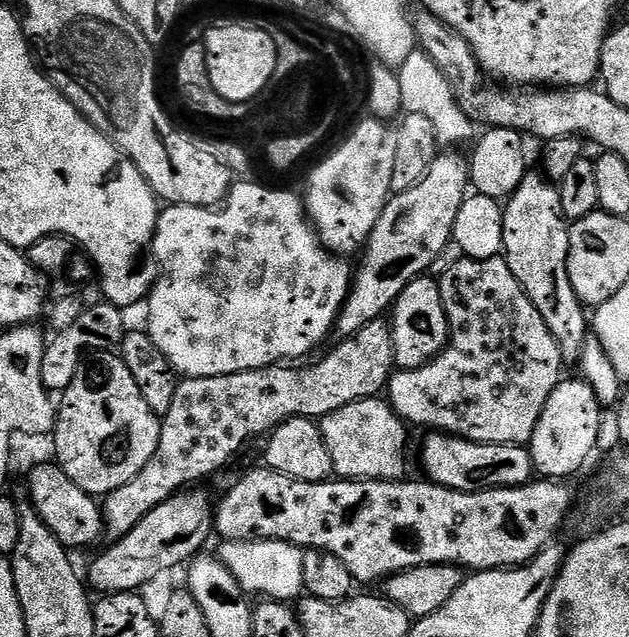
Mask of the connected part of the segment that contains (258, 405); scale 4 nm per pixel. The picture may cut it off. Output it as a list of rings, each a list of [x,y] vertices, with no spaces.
[[[381,318],[370,322],[351,338],[339,341],[337,348],[332,348],[317,364],[309,368],[300,366],[273,366],[270,368],[253,368],[250,372],[239,372],[229,376],[214,378],[184,378],[174,390],[174,402],[170,402],[170,410],[160,422],[160,437],[156,452],[138,470],[138,474],[126,486],[118,486],[110,495],[103,497],[104,531],[109,541],[122,539],[150,510],[154,510],[162,502],[187,489],[196,486],[199,480],[215,474],[224,468],[244,448],[244,443],[251,436],[263,437],[271,433],[281,422],[293,418],[319,418],[326,414],[334,414],[334,410],[342,410],[342,406],[350,406],[350,402],[371,400],[379,397],[388,387],[388,380],[393,374],[396,359],[394,358],[394,342],[392,330],[387,319]]]

